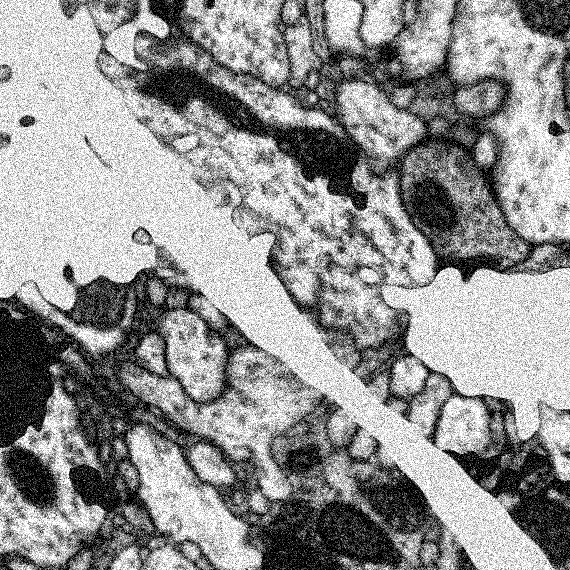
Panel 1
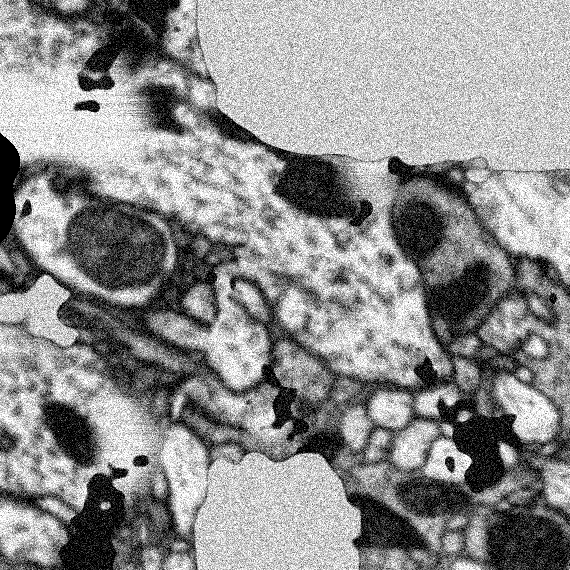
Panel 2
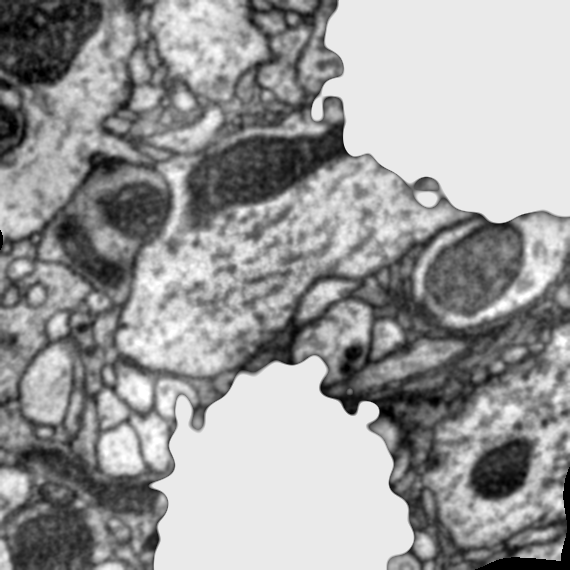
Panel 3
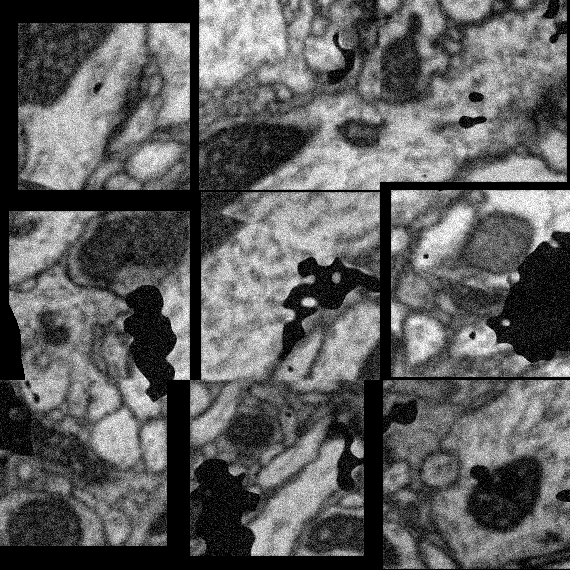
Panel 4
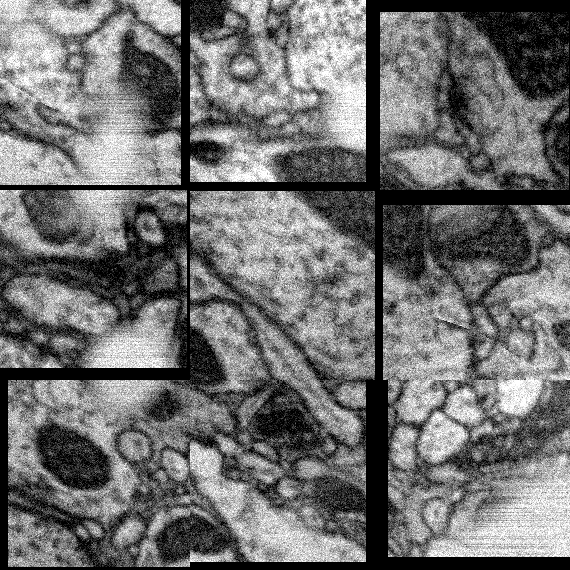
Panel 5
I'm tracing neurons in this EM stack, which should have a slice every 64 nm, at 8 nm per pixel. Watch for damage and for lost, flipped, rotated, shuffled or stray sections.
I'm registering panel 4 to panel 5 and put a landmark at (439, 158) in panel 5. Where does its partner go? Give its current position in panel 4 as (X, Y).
(143, 157)

